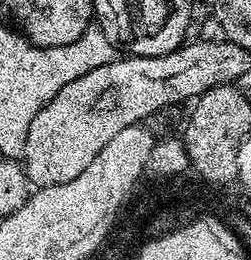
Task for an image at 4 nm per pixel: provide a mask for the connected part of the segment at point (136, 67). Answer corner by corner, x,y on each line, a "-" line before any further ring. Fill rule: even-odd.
181,48
176,49
173,53
159,55
158,57
130,57
125,55
120,59
115,59
110,65
95,67
95,70
89,71
87,75
80,76
79,79
75,79
69,83
67,87
61,88
59,95
57,95
53,101
46,104
44,108
35,115
35,119
31,121
31,127
28,128
27,145
24,147
23,158
23,167
26,171
26,177
28,177
30,182
38,188
70,182
71,179
77,178
87,169
87,165
91,163
92,159
95,159
97,149
100,149
101,145
109,140
109,137
112,137
114,134
119,134
119,131
123,131
124,128
140,126
142,122
145,121
143,120
144,117
149,117
152,113
157,113
160,109
167,108
168,105
177,107
181,104

